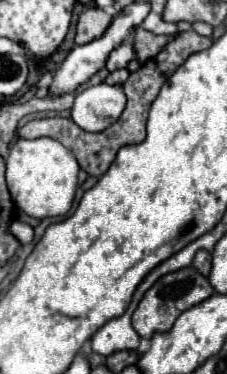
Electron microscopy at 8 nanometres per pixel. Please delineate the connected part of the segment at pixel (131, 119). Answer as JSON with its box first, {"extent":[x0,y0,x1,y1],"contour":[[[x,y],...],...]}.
{"extent":[16,30,210,176],"contour":[[[188,30],[188,32],[182,32],[176,40],[172,40],[154,60],[148,60],[146,66],[138,72],[132,72],[130,78],[124,82],[124,92],[128,96],[128,104],[122,112],[122,116],[118,118],[118,122],[114,122],[110,128],[102,130],[102,132],[86,132],[82,128],[78,128],[70,118],[60,118],[60,116],[54,116],[54,118],[42,118],[42,120],[30,120],[28,124],[24,124],[22,128],[16,130],[16,136],[18,138],[40,138],[40,136],[48,136],[48,138],[54,138],[58,140],[60,144],[64,144],[68,150],[74,152],[78,164],[82,170],[86,170],[90,176],[102,176],[108,166],[112,164],[116,152],[126,146],[126,144],[138,144],[146,138],[146,118],[148,118],[148,110],[150,110],[150,104],[154,102],[154,98],[158,96],[162,84],[176,72],[178,66],[182,66],[186,62],[186,58],[194,52],[200,52],[200,50],[206,50],[210,48],[210,38],[206,36],[200,36],[196,34],[194,30]]]}

